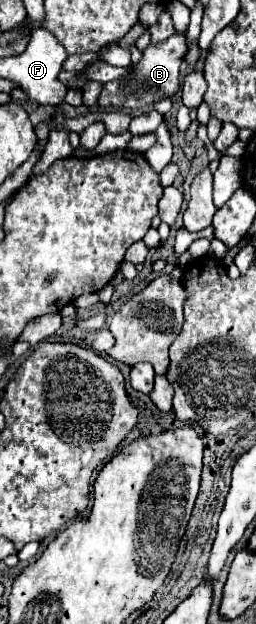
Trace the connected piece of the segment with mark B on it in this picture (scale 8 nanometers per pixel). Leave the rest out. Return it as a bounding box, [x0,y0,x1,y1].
[98,35,184,111]

